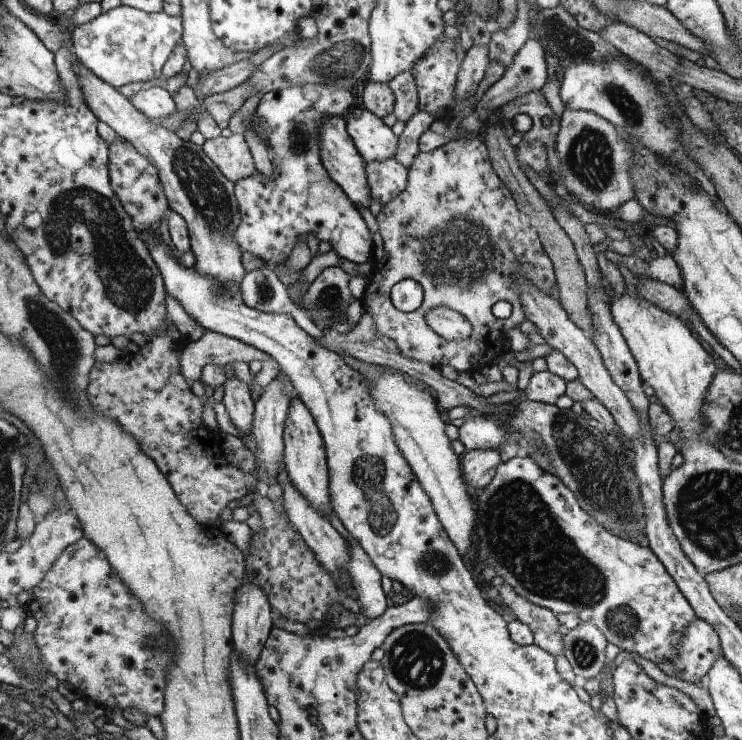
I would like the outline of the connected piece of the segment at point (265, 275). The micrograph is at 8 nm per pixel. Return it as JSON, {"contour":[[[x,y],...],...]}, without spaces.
{"contour":[[[271,266],[248,272],[240,292],[244,303],[264,313],[290,313],[294,307],[287,287]]]}

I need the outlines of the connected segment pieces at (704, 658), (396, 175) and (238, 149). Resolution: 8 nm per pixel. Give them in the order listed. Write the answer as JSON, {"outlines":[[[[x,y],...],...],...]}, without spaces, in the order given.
{"outlines":[[[[697,617],[683,633],[683,636],[677,643],[677,656],[670,661],[676,668],[677,678],[688,683],[698,683],[705,681],[706,675],[712,669],[719,657],[723,656],[721,643],[717,631],[711,626]]],[[[393,157],[365,164],[370,201],[378,201],[384,206],[396,199],[407,186],[408,172]]],[[[234,133],[229,138],[222,136],[206,140],[203,150],[215,162],[216,167],[232,182],[259,174],[244,136]]]]}

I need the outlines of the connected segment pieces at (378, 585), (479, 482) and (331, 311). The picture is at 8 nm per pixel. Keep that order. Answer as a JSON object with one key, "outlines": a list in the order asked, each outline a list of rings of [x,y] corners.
{"outlines":[[[[358,542],[347,543],[351,556],[347,572],[358,595],[361,612],[369,619],[379,618],[388,608],[387,595],[382,588],[382,574]]],[[[496,449],[465,451],[462,455],[464,475],[475,494],[487,489],[502,464],[502,454]]],[[[337,265],[322,270],[308,286],[301,308],[322,332],[339,329],[346,324],[347,310],[354,300],[350,280],[351,276]]]]}

